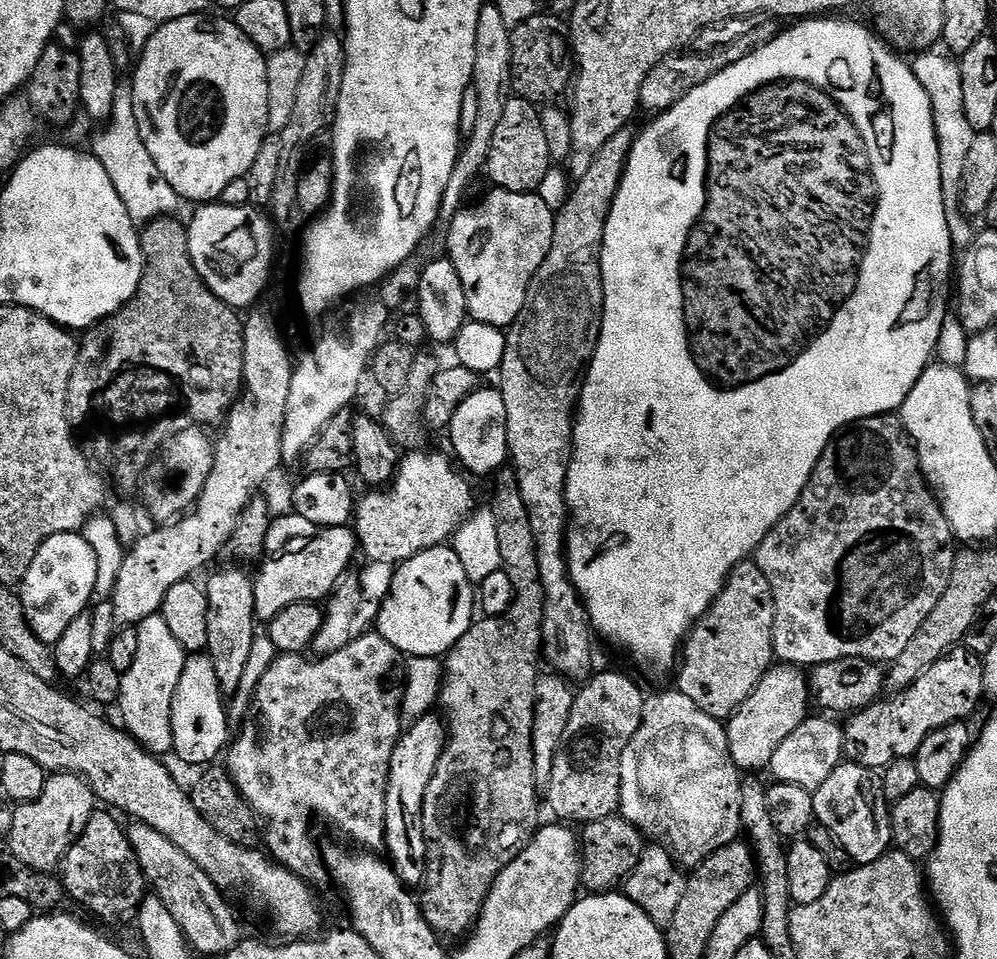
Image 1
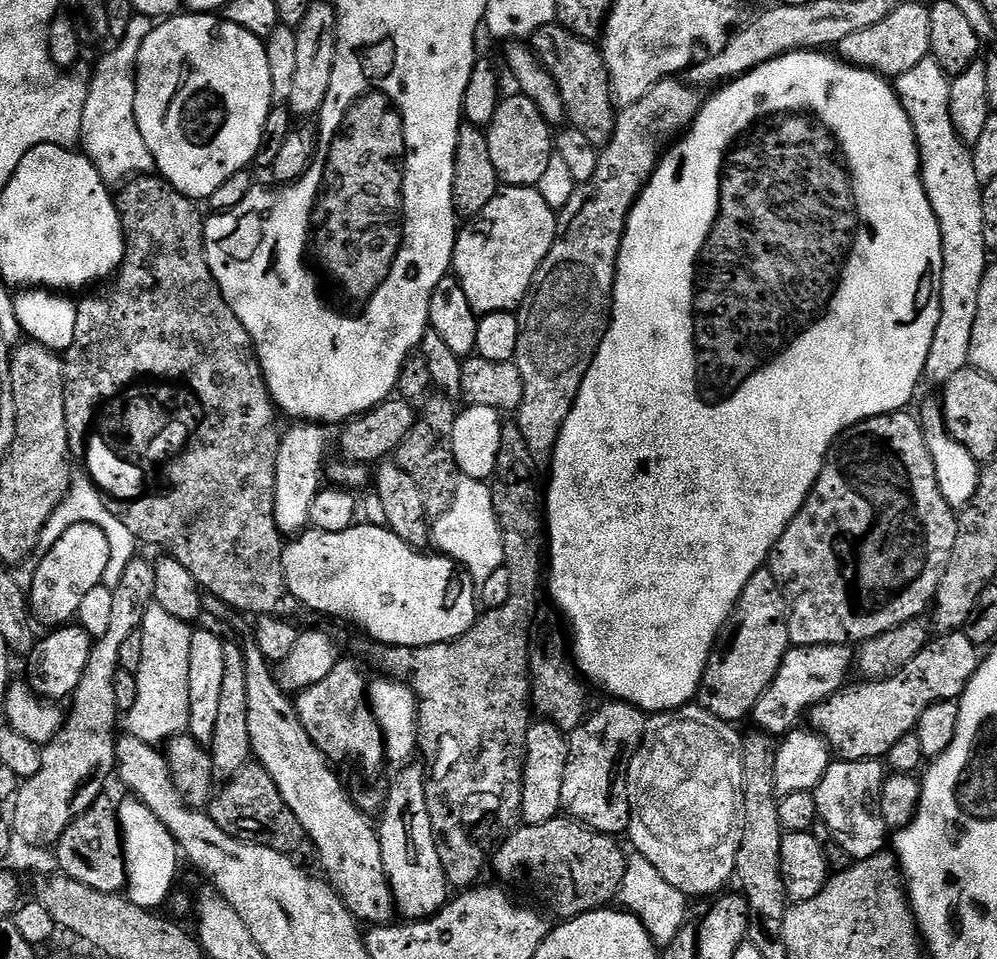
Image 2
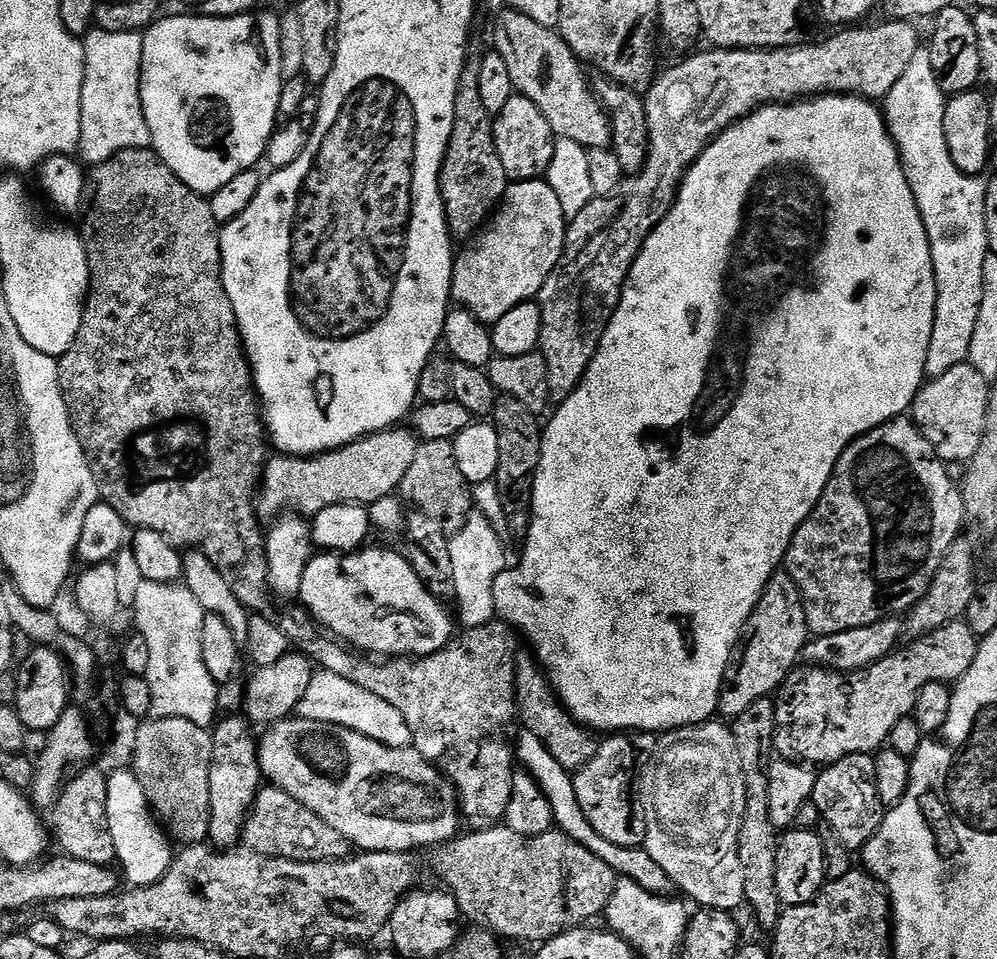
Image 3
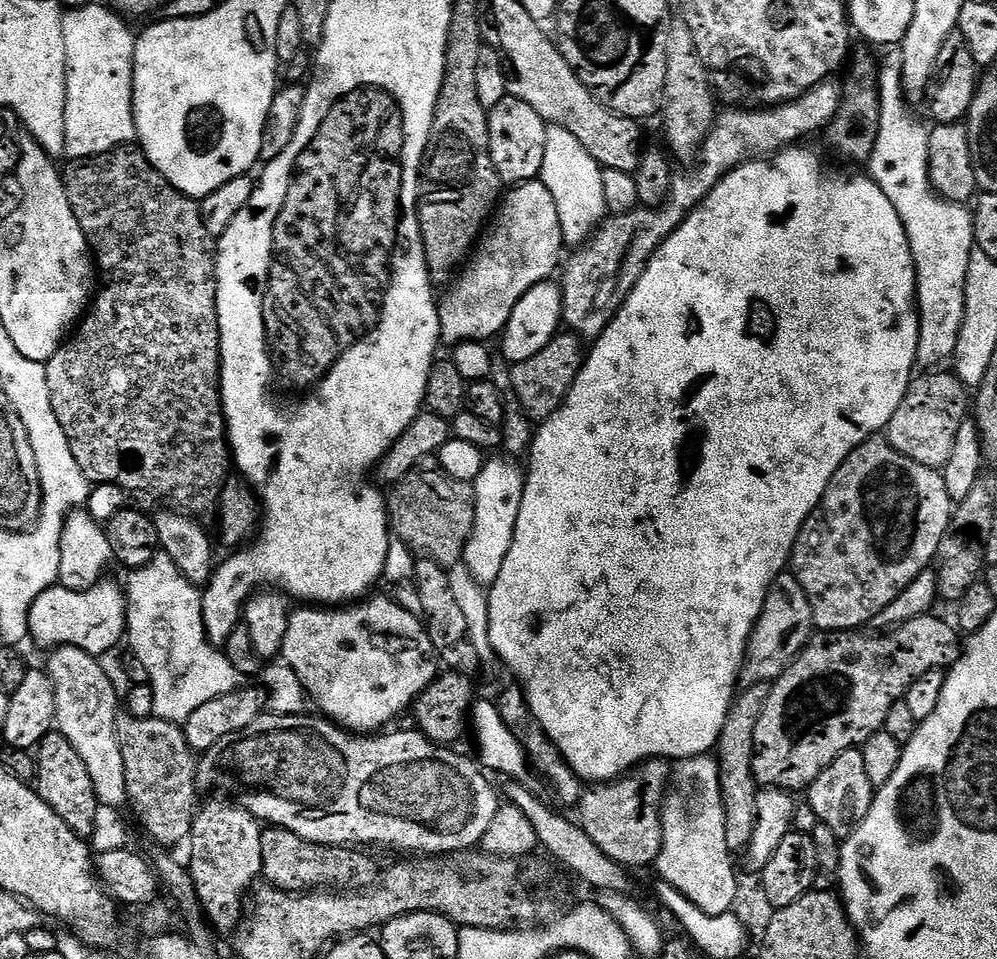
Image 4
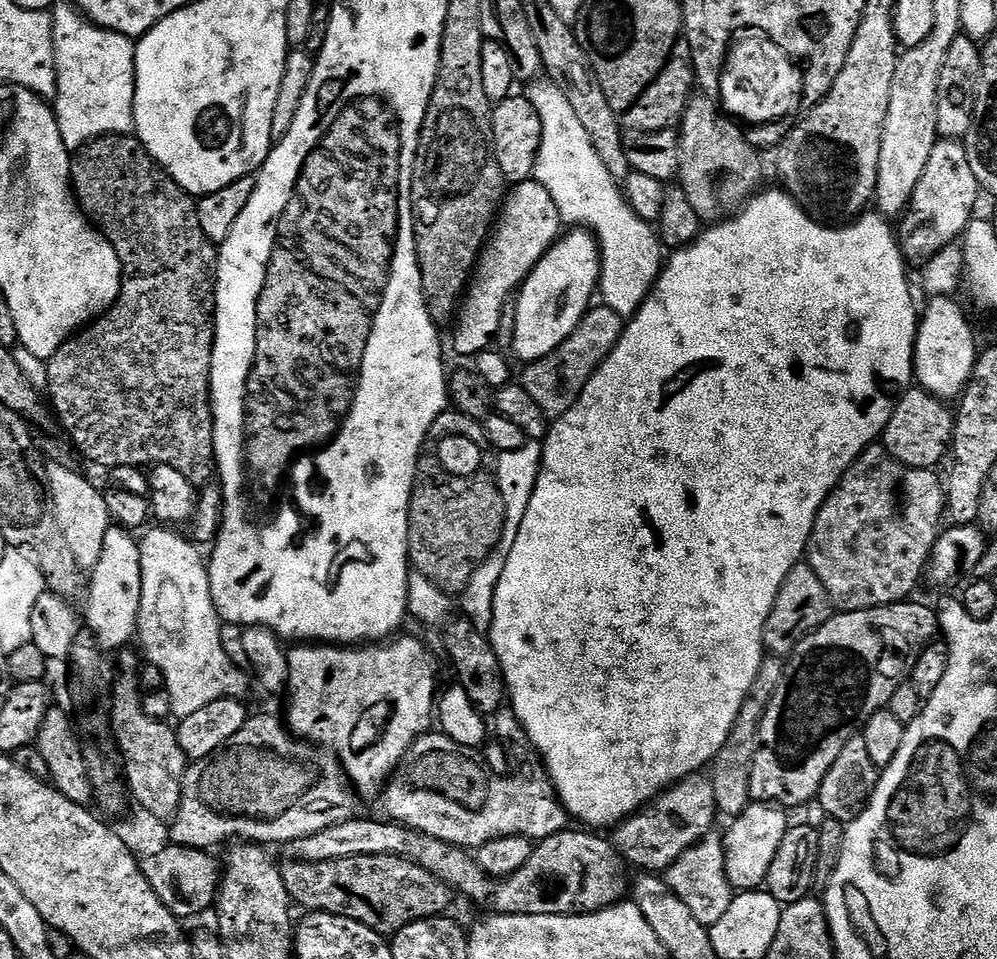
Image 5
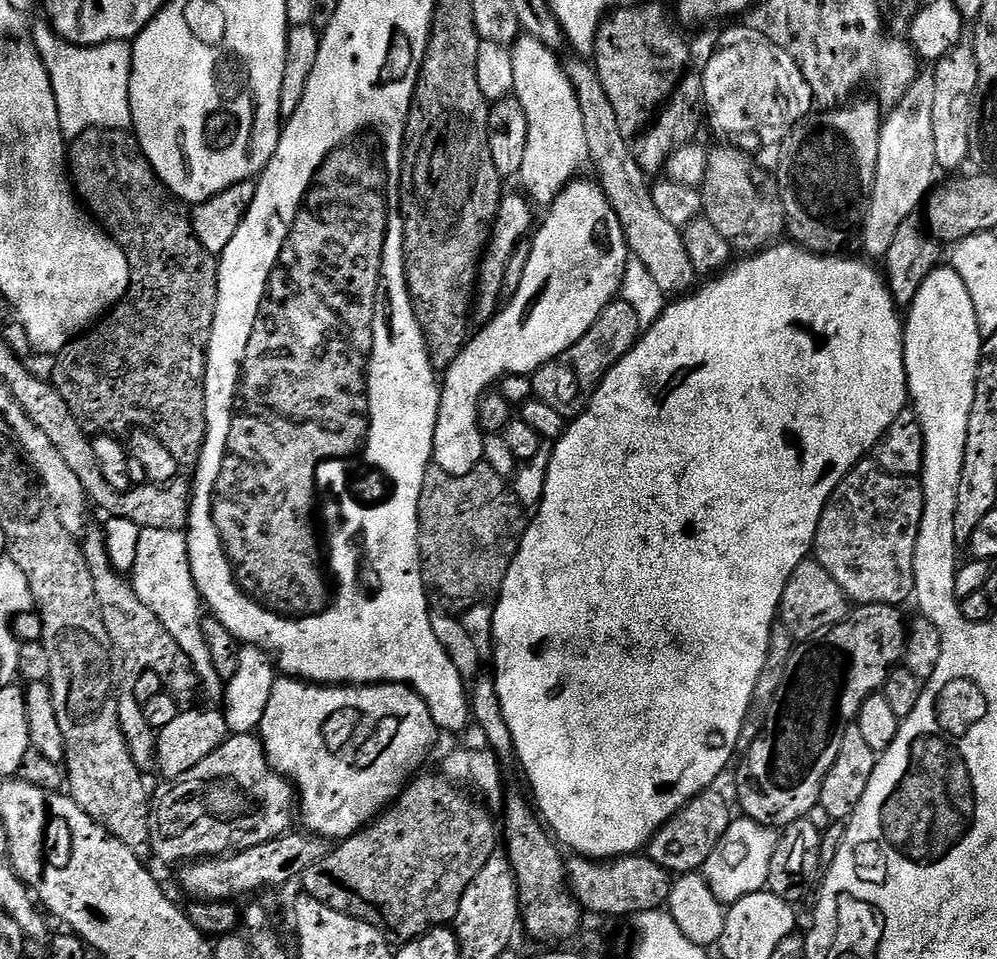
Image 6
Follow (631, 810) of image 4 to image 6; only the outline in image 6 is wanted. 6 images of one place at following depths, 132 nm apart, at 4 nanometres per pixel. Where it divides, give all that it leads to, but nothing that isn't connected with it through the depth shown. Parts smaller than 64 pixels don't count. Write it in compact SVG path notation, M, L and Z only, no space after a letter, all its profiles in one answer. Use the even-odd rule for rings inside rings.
M716 786L707 788L705 792L686 802L686 806L678 810L678 814L671 816L653 834L646 852L654 862L658 862L658 866L673 874L700 872L703 869L704 863L710 858L710 854L714 854L718 842L722 842L722 834L726 834L734 819L727 798L718 789Z

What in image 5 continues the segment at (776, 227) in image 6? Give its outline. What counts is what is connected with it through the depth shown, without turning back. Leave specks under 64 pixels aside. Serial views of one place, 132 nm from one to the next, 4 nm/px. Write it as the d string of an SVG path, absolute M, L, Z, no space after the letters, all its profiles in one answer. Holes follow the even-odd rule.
M696 94L688 101L688 109L678 125L680 134L678 187L684 191L690 206L694 206L701 221L719 221L722 216L720 204L724 208L730 207L731 204L740 206L761 191L764 164L760 161L755 146L744 137L743 130L745 131L735 119L729 118L721 111L715 99Z

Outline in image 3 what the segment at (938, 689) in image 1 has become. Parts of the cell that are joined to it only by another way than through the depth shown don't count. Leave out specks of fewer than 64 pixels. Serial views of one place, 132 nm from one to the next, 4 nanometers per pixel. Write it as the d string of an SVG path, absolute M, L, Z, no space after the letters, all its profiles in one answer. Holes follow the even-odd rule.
M964 620L950 622L946 626L942 626L930 634L913 639L911 642L913 644L910 645L909 648L901 647L899 650L893 652L892 655L883 656L877 664L872 664L870 667L863 668L857 672L833 672L830 668L808 666L805 667L806 670L800 677L796 674L789 676L788 679L784 681L778 693L779 699L781 698L781 700L777 699L775 701L776 735L774 737L774 752L777 752L777 754L784 760L801 760L802 763L808 764L804 766L816 766L812 764L827 766L834 762L838 762L847 756L862 754L863 752L875 754L887 745L888 735L890 734L890 730L894 730L894 725L896 725L897 722L902 722L902 718L912 716L914 706L918 702L918 694L922 694L922 686L926 686L930 682L942 682L943 684L948 684L949 682L961 680L966 674L966 670L970 670L970 666L974 666L974 658L980 649L980 640L974 634L974 630L970 630L970 626Z

